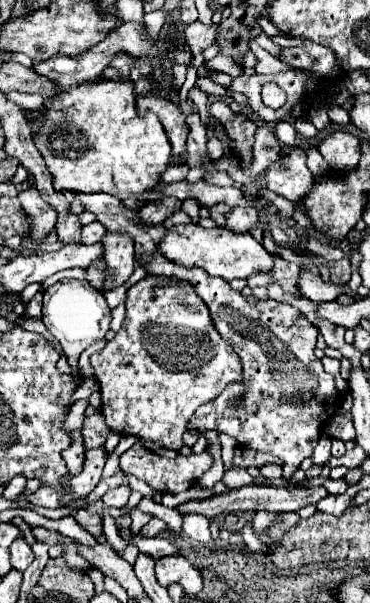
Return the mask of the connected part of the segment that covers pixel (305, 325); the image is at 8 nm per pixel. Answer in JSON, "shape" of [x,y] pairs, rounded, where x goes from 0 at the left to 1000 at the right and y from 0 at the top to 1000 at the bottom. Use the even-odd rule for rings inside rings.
{"shape":[[[195,322],[227,338],[227,348],[259,355],[265,368],[297,381],[330,381],[362,395],[368,425],[384,431],[384,444],[400,454],[492,461],[514,468],[530,488],[557,501],[595,557],[632,577],[659,607],[654,637],[622,640],[584,663],[541,673],[514,693],[508,710],[541,716],[573,710],[584,716],[622,720],[649,740],[724,750],[757,760],[768,789],[789,789],[822,760],[843,756],[865,710],[919,677],[924,657],[908,650],[903,627],[876,617],[870,600],[849,590],[859,544],[811,524],[811,517],[768,501],[697,498],[686,491],[654,491],[627,481],[622,471],[589,458],[562,458],[546,444],[503,444],[459,434],[422,411],[449,388],[443,375],[389,375],[373,368],[362,348],[346,348],[319,328],[297,322]],[[638,653],[659,653],[649,670]]]}

